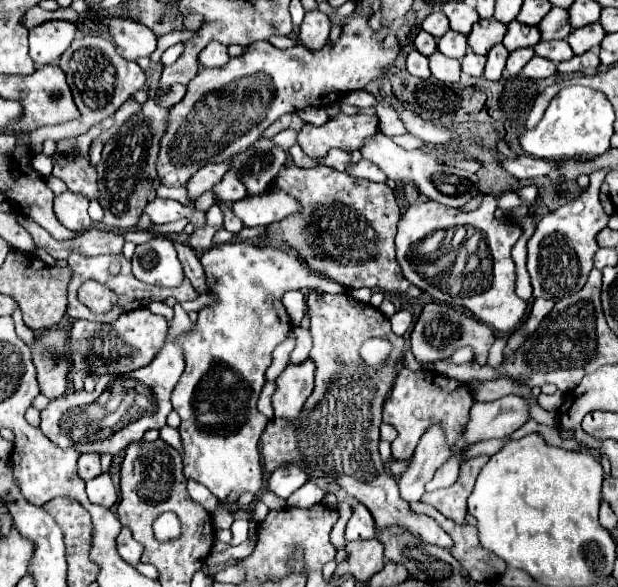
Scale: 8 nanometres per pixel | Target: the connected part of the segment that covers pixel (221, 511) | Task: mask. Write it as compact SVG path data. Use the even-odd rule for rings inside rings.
M222 503L214 509L212 517L214 517L214 523L216 523L218 529L230 529L230 525L232 525L232 521L234 521L232 511L230 511L228 507L224 507Z

